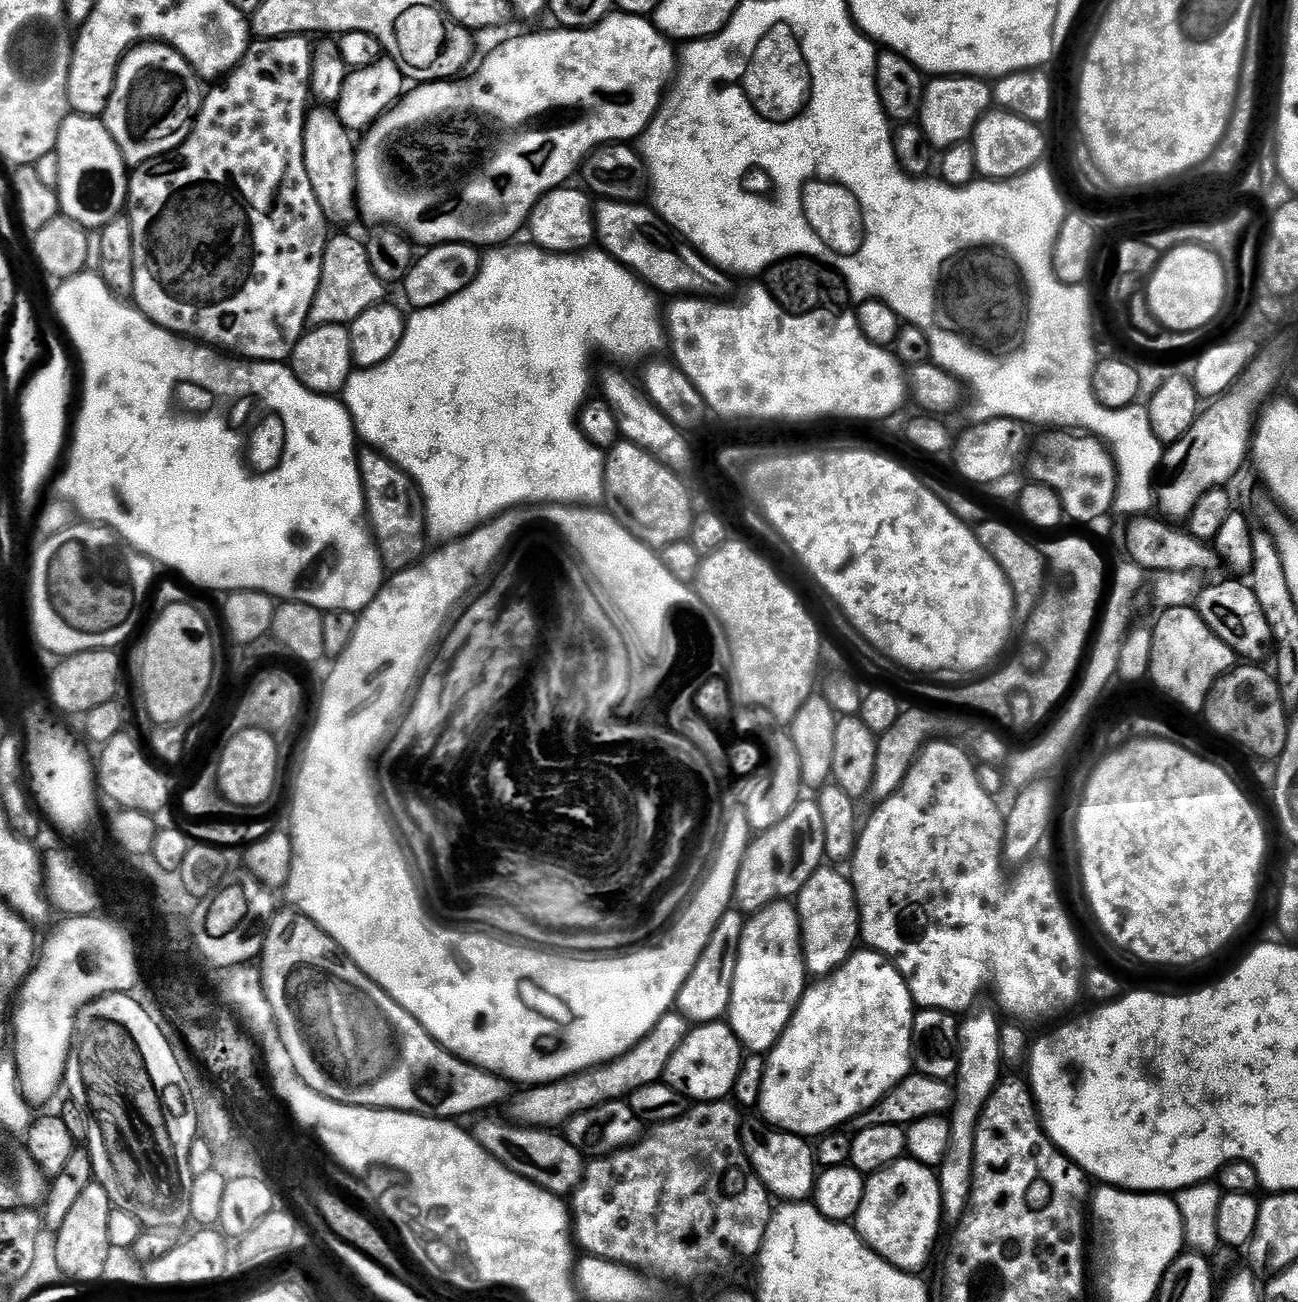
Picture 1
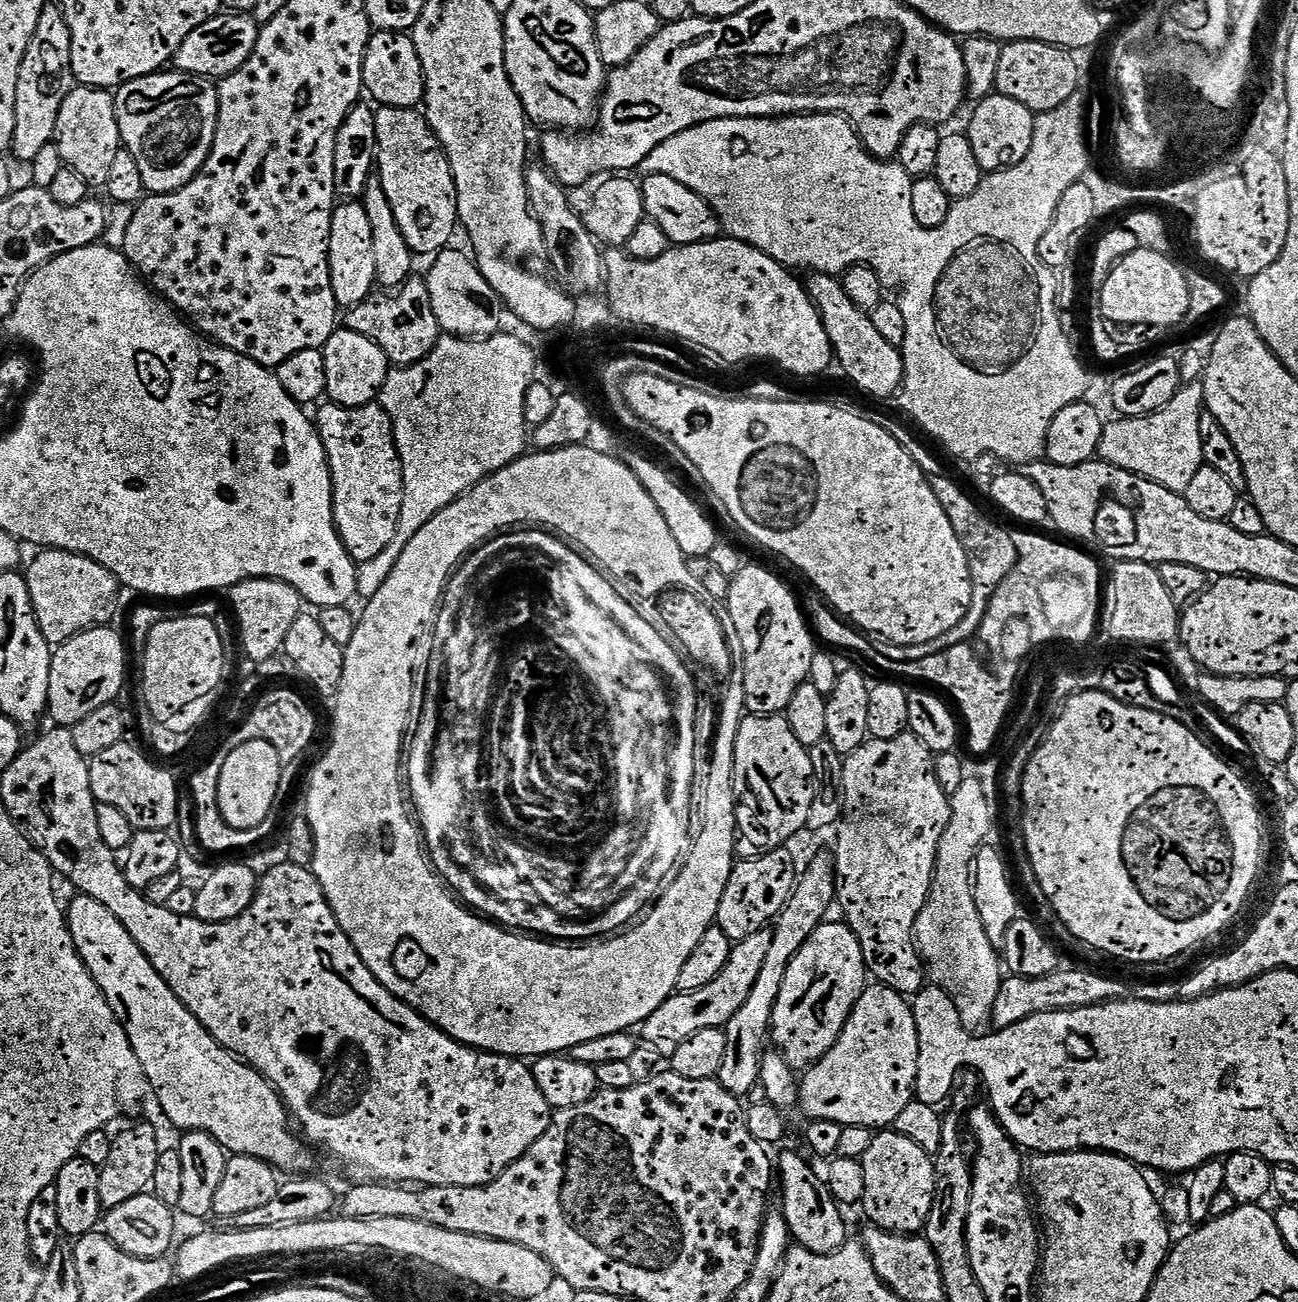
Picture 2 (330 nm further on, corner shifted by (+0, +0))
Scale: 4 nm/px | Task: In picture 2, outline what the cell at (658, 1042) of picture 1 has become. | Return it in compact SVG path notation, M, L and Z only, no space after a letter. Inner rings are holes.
M771 927L758 930L739 941L733 947L730 962L726 962L726 970L722 970L722 974L718 974L718 978L714 978L710 986L702 986L702 990L697 992L676 992L669 996L666 1002L662 1002L662 1006L658 1006L658 1010L654 1010L654 1014L650 1014L639 1025L639 1039L643 1043L645 1040L650 1047L657 1048L664 1058L671 1058L678 1046L682 1046L686 1038L694 1038L698 1030L727 1028L730 1018L734 1018L734 1014L742 1010L742 1002L750 998L750 990L754 990L754 982L758 982L758 974L762 970L762 962L766 962L771 941Z

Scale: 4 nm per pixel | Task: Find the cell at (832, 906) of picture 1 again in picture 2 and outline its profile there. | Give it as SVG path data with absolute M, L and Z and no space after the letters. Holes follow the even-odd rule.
M825 922L806 938L802 950L794 954L790 966L786 970L786 978L782 982L782 990L778 994L778 1002L772 1008L772 1026L770 1040L784 1055L786 1062L793 1070L807 1070L821 1060L838 1042L858 998L864 993L866 981L870 973L864 966L864 955L858 938L847 923L831 924Z

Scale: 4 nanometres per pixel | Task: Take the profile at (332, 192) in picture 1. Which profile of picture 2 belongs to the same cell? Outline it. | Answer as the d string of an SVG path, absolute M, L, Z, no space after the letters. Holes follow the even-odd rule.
M340 202L332 211L330 222L330 282L334 286L334 298L341 309L358 306L377 287L374 270L374 234L370 230L370 218L360 202Z

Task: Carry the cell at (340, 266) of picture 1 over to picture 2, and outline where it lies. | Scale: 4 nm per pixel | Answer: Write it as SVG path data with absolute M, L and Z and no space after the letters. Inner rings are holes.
M409 278L402 288L395 289L391 294L384 290L377 291L358 306L347 309L345 316L348 317L345 320L343 317L343 327L373 340L384 351L389 362L396 366L416 364L426 358L442 335L424 278Z

